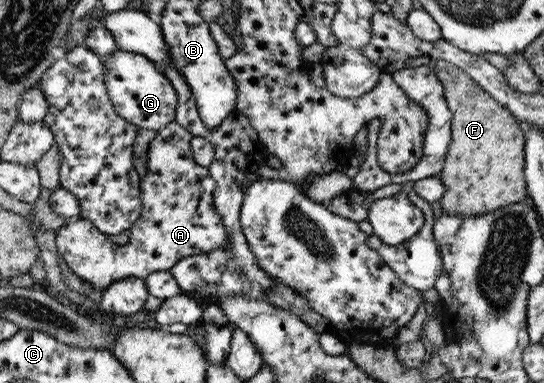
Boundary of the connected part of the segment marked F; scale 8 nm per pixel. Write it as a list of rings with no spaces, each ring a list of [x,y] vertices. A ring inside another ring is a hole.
[[[438,59],[431,63],[434,74],[443,86],[444,98],[451,112],[451,140],[444,156],[438,179],[444,186],[438,212],[456,213],[462,217],[493,211],[507,204],[522,202],[527,196],[523,175],[524,131],[518,120],[496,102],[483,88],[480,88],[462,69],[448,61]]]

